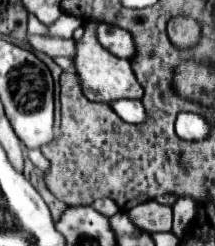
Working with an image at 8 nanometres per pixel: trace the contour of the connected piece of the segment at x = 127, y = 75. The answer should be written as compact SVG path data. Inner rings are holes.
M89 18L85 21L87 28L81 40L75 40L77 46L77 58L73 58L75 62L75 72L79 76L83 94L93 100L93 102L111 102L111 100L121 100L121 98L129 98L129 100L141 100L143 98L143 88L139 86L133 70L131 70L131 62L129 60L121 60L113 54L109 54L99 42L97 42L96 29L99 22Z

